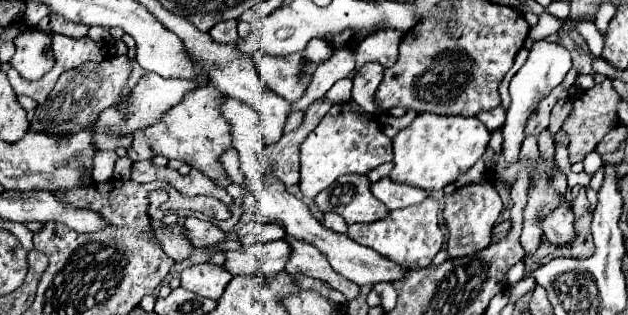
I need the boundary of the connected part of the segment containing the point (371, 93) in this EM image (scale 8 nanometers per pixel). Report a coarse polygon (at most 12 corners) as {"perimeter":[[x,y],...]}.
{"perimeter":[[379,62],[365,64],[353,78],[353,100],[377,114],[375,92],[383,80]]}

